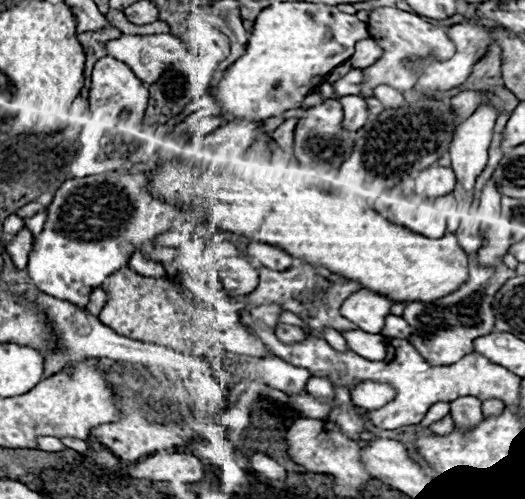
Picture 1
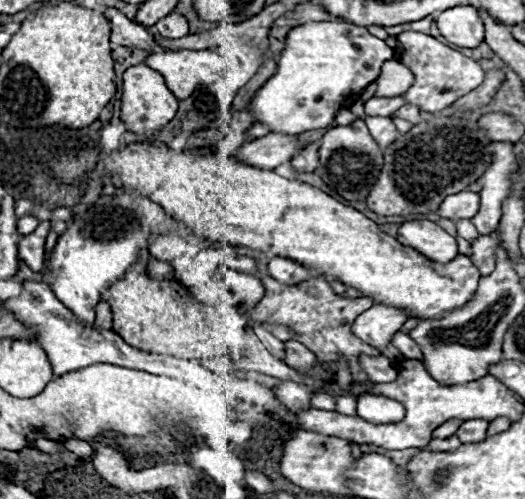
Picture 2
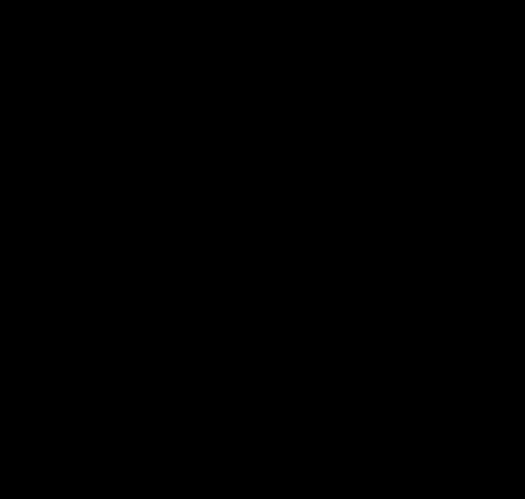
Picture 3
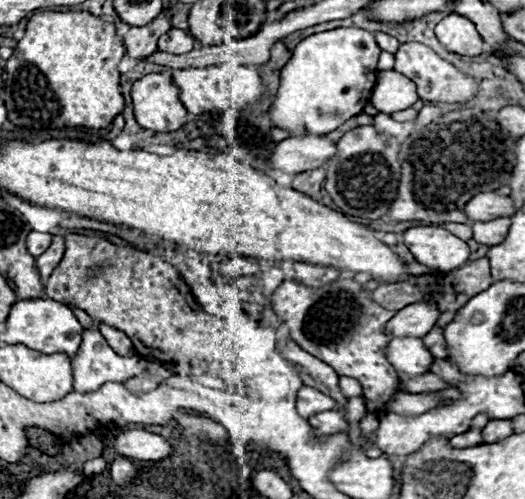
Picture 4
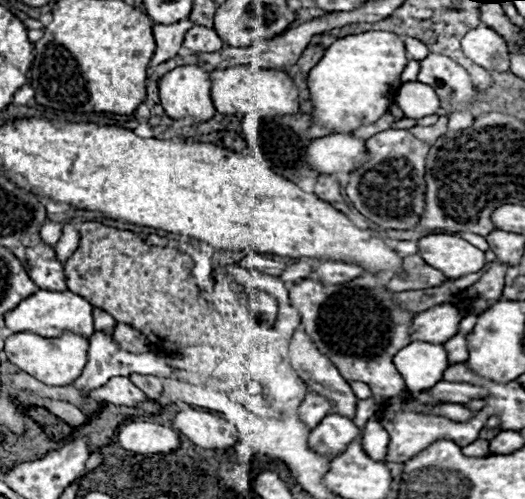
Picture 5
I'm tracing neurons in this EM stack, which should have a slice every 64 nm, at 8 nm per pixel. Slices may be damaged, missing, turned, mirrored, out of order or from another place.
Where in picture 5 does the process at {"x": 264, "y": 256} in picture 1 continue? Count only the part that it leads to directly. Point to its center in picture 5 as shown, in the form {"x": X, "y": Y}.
{"x": 329, "y": 274}

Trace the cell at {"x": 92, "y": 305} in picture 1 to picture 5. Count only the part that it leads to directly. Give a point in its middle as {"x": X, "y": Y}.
{"x": 129, "y": 338}

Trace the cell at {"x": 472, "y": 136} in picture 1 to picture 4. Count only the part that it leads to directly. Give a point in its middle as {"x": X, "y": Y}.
{"x": 493, "y": 232}

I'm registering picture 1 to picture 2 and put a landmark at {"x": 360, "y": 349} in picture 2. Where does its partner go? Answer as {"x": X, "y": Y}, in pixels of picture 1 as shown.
{"x": 352, "y": 330}

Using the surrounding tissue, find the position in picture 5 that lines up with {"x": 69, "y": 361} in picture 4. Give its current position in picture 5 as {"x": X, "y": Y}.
{"x": 79, "y": 350}

